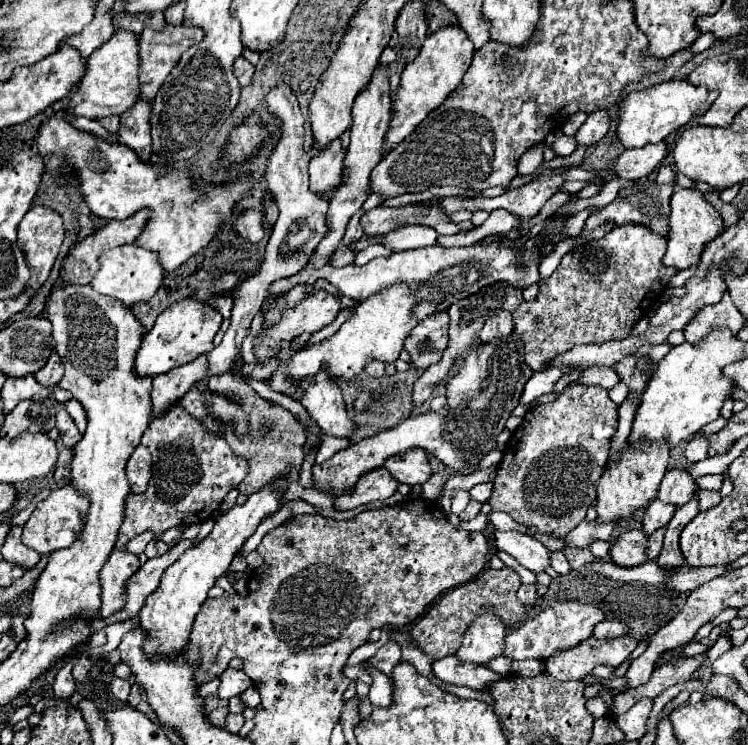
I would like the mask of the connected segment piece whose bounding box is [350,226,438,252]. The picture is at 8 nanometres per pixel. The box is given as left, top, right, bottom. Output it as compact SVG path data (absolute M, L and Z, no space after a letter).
M408 226L402 228L398 232L392 232L388 236L380 236L380 238L362 238L360 242L352 244L350 250L362 250L366 248L370 242L380 242L386 248L390 248L392 252L400 252L400 250L412 250L412 248L422 248L422 246L434 246L436 244L436 230L430 226Z

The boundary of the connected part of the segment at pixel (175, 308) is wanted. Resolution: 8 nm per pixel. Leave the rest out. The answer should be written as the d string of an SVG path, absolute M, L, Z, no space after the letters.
M188 296L184 300L178 300L174 304L170 304L158 318L156 324L150 332L146 332L142 346L138 350L138 358L136 358L136 370L138 374L144 376L156 376L162 372L168 372L176 366L188 364L194 358L198 358L200 354L206 354L214 348L212 340L216 336L216 332L220 330L222 324L222 316L216 308L212 308L206 302L196 300L194 296Z

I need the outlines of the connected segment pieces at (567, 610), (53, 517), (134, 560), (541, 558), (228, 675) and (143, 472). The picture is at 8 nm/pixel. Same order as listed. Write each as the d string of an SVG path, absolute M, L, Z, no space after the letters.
M562 602L562 604L554 604L546 610L542 610L538 616L526 620L524 624L520 624L518 628L514 628L508 636L506 636L506 650L504 656L510 656L514 660L526 660L526 658L548 658L552 656L556 650L560 648L570 648L578 642L582 642L584 638L592 636L592 630L598 622L604 620L604 614L600 608L596 606L588 606L588 604L576 604L576 602Z
M68 484L60 490L54 490L46 500L42 500L36 506L32 516L24 524L22 542L28 548L36 550L38 554L52 554L54 550L72 546L84 530L84 518L88 514L88 508L90 508L90 500L86 498L86 494L80 494L74 484Z
M114 548L106 566L100 572L102 584L102 618L110 618L124 610L126 604L126 584L140 568L138 556L126 554L122 548Z
M496 530L494 536L496 536L498 550L504 550L510 556L514 556L518 564L532 570L534 574L544 572L550 566L550 550L534 536L522 534L516 530L510 530L510 532Z
M228 668L226 672L222 672L222 684L218 688L218 696L220 698L232 698L232 696L238 696L242 694L246 688L252 686L252 680L246 676L244 670L234 670L234 668Z
M138 446L128 464L126 464L126 476L132 486L132 492L144 492L148 486L148 480L152 476L152 458L146 446Z

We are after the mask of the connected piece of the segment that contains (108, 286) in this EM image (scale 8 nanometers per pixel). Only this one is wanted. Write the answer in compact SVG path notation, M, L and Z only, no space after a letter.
M130 244L130 246L118 246L118 248L102 254L100 270L90 284L100 294L112 296L112 298L124 302L126 306L132 306L136 302L150 300L160 290L160 286L164 284L164 278L166 278L166 270L160 266L158 254L152 250L146 250L142 246Z

